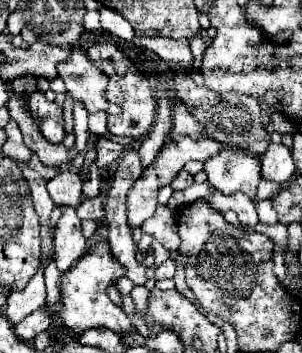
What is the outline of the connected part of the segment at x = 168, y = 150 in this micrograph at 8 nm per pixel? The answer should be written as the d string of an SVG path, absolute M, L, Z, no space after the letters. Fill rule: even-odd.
M168 89L172 99L170 99L170 109L172 109L172 129L170 129L170 135L168 135L168 143L162 145L162 149L158 151L156 159L144 169L144 173L136 179L136 183L132 185L132 189L128 191L128 197L126 197L126 215L128 215L128 227L130 229L136 229L140 227L148 217L154 215L154 209L158 205L156 197L158 197L158 189L162 185L168 185L172 181L172 177L176 177L176 173L184 167L184 163L188 161L208 161L212 155L216 155L218 151L226 149L226 145L218 143L218 141L212 141L206 137L204 133L204 127L190 115L188 107L184 105L184 101L180 101L174 93L174 89Z

